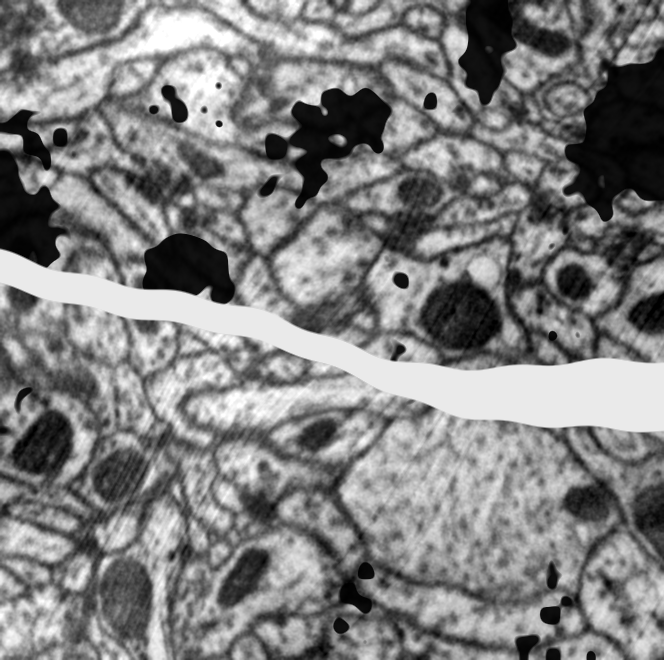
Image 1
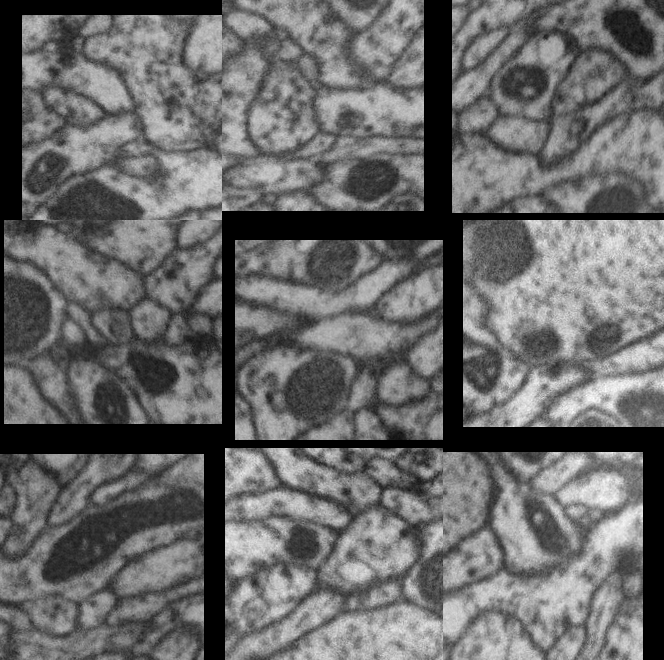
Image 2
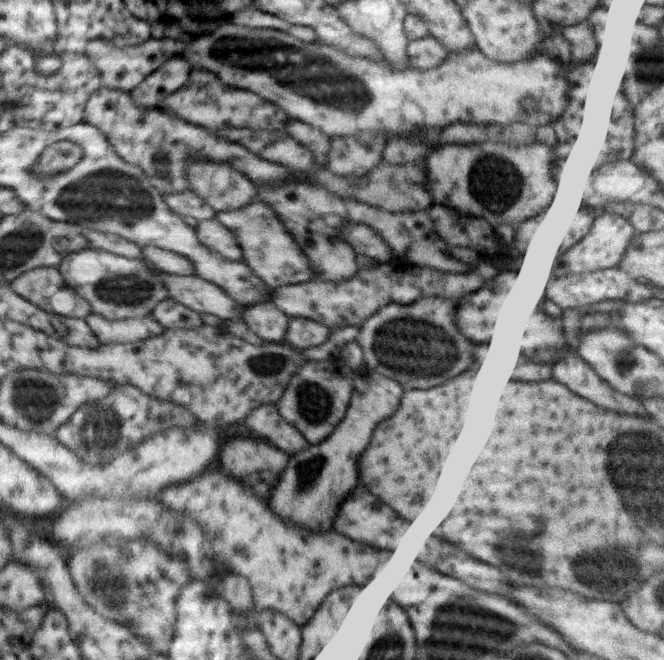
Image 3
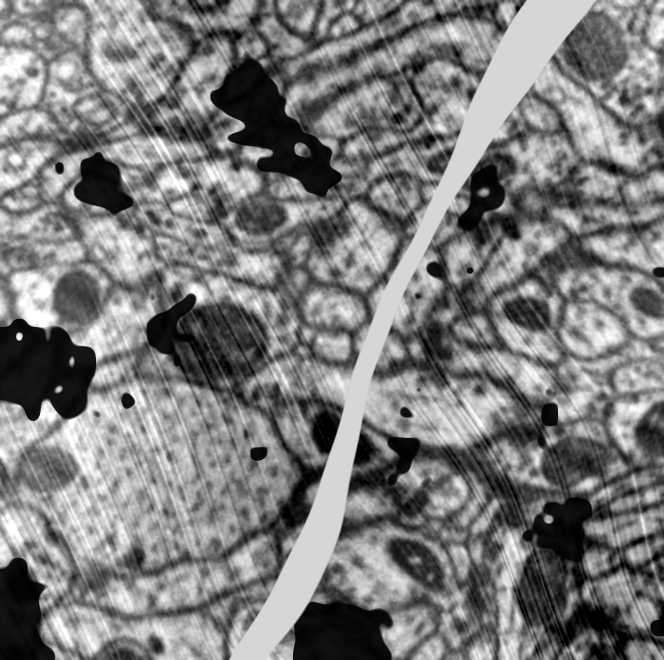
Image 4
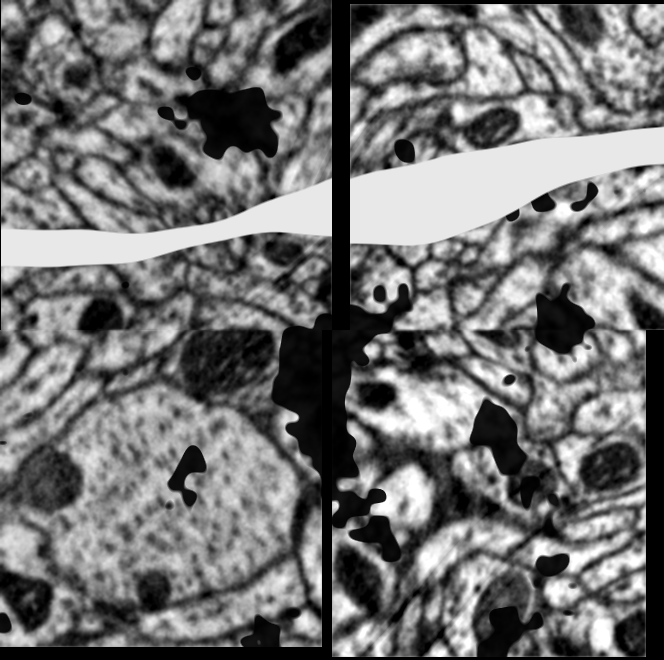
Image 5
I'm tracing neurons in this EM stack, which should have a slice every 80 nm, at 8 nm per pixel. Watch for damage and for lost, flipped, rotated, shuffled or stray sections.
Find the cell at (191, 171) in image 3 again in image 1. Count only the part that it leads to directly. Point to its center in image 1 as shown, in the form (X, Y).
(271, 216)

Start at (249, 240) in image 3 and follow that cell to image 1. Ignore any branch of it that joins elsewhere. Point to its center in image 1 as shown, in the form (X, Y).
(324, 260)

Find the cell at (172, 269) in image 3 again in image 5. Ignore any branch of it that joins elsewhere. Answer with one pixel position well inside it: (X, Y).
(467, 292)

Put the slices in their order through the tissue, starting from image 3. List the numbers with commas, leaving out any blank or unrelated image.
3, 2, 5, 4, 1

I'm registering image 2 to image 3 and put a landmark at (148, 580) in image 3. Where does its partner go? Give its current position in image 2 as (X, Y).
(277, 385)

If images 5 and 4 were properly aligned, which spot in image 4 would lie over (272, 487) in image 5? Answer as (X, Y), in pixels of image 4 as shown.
(267, 467)

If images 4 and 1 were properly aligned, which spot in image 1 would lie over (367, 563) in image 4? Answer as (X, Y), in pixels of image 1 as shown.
(311, 561)

